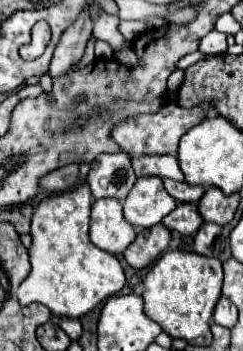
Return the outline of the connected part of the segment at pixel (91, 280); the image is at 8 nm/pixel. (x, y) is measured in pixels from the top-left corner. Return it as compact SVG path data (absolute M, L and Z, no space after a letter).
M83 163L79 169L83 181L79 188L47 196L37 204L31 222L31 272L17 290L19 302L23 306L31 302L45 304L55 318L81 318L125 286L125 272L119 260L89 240L91 192L86 178L90 166Z

